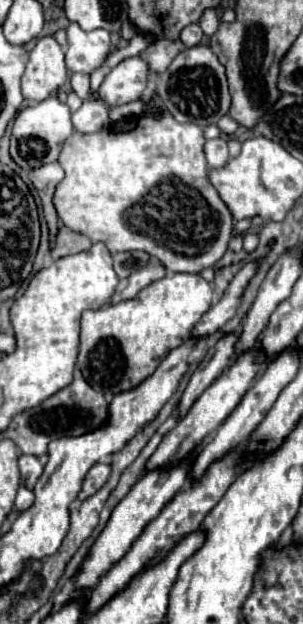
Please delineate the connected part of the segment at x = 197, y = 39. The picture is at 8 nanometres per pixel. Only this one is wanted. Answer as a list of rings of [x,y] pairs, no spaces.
[[[188,24],[188,26],[180,32],[180,40],[182,40],[182,44],[186,44],[186,46],[200,44],[202,38],[204,38],[204,32],[202,32],[200,24]]]

